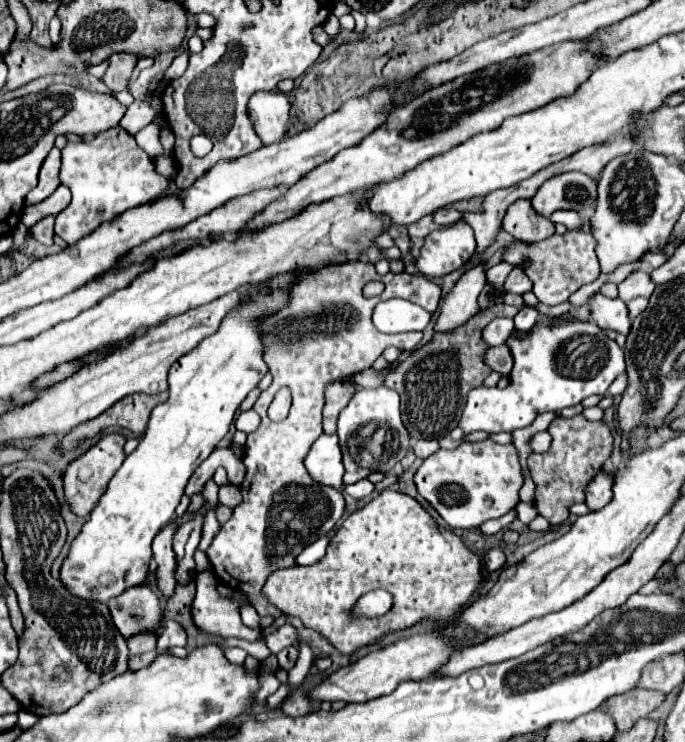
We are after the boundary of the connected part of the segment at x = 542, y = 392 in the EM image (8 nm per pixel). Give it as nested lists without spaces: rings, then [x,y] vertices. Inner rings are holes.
[[[561,322],[553,328],[537,324],[529,338],[515,342],[515,364],[507,388],[473,388],[467,396],[459,428],[465,434],[475,430],[495,434],[525,428],[541,412],[563,410],[587,396],[605,394],[621,372],[625,372],[623,350],[595,322]]]

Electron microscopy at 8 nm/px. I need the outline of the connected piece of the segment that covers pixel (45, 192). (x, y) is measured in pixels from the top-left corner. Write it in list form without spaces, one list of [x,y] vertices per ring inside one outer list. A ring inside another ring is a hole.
[[[53,148],[41,166],[39,184],[25,198],[25,206],[37,204],[55,192],[55,188],[59,186],[59,166],[61,166],[61,152],[59,148]]]

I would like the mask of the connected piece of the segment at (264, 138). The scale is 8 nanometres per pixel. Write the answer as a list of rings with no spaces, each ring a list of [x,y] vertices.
[[[261,92],[249,100],[249,118],[263,146],[281,142],[289,124],[289,98],[283,92]]]

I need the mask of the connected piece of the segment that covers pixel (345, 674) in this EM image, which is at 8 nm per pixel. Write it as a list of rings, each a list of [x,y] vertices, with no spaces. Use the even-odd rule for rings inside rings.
[[[417,624],[409,630],[411,632],[409,636],[399,638],[395,644],[369,652],[367,656],[351,662],[349,666],[339,668],[335,674],[323,680],[323,684],[313,692],[313,696],[321,702],[335,702],[335,700],[343,700],[347,704],[367,702],[391,694],[399,682],[429,678],[437,668],[441,668],[447,662],[449,654],[453,652],[449,650],[449,646],[445,646],[445,642],[441,642],[441,638],[433,638],[429,630],[433,630],[431,624]]]

